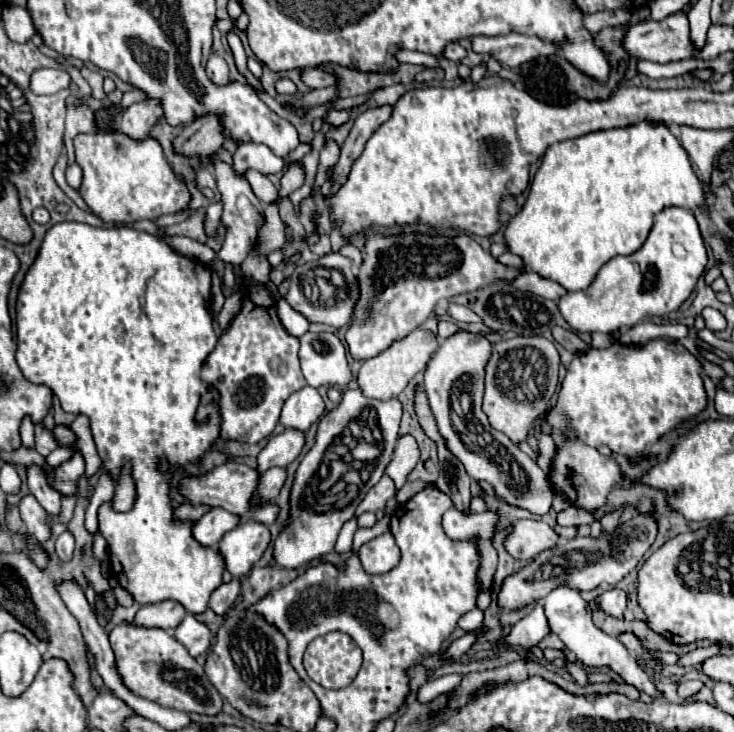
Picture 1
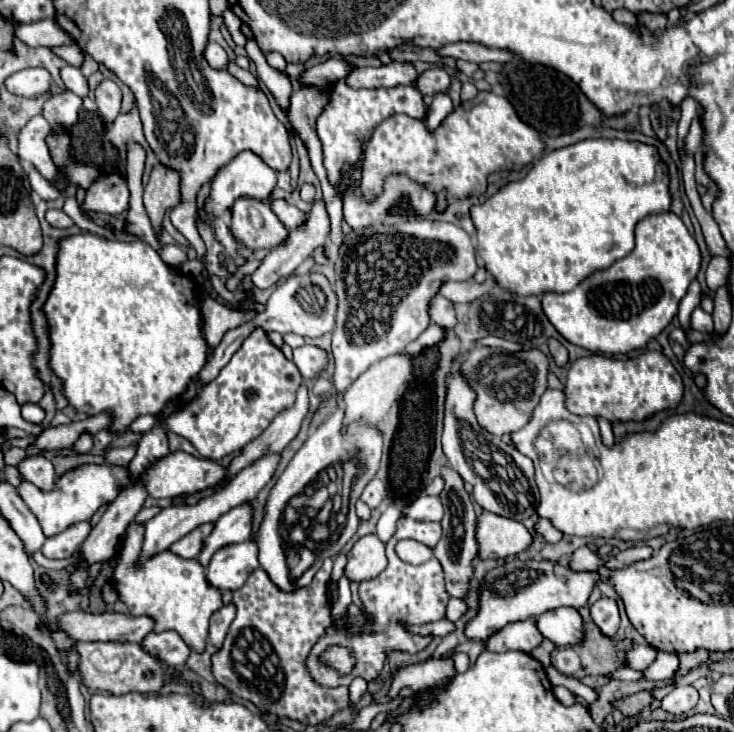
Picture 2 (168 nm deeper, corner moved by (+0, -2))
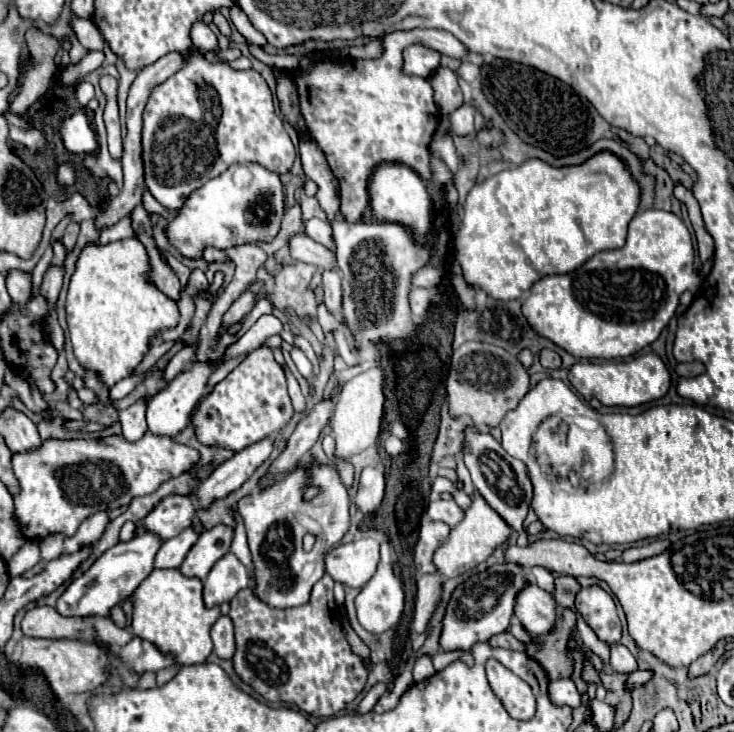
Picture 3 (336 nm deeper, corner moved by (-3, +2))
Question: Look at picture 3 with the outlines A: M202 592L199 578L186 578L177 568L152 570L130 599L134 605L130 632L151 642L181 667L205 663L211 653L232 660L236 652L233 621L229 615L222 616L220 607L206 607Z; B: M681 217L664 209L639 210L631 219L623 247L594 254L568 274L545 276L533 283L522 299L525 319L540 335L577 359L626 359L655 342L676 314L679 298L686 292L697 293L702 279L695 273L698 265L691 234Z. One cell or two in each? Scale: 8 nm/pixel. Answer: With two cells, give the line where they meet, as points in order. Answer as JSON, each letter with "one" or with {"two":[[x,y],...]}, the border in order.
{"A":{"two":[[221,614],[211,626],[209,633],[213,652]]},"B":"one"}

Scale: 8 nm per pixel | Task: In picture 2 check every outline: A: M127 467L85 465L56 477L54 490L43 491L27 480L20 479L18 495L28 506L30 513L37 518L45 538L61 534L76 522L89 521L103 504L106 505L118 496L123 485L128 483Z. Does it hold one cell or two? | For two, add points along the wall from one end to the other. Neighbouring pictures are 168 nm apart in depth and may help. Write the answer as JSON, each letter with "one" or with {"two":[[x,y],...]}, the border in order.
{"A":"one"}

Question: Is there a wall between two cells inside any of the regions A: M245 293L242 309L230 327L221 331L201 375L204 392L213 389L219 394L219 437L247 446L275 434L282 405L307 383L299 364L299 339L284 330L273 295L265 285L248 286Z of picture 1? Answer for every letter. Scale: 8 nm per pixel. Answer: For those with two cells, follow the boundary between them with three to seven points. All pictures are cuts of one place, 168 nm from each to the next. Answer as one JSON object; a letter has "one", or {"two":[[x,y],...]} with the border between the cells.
{"A":"one"}

